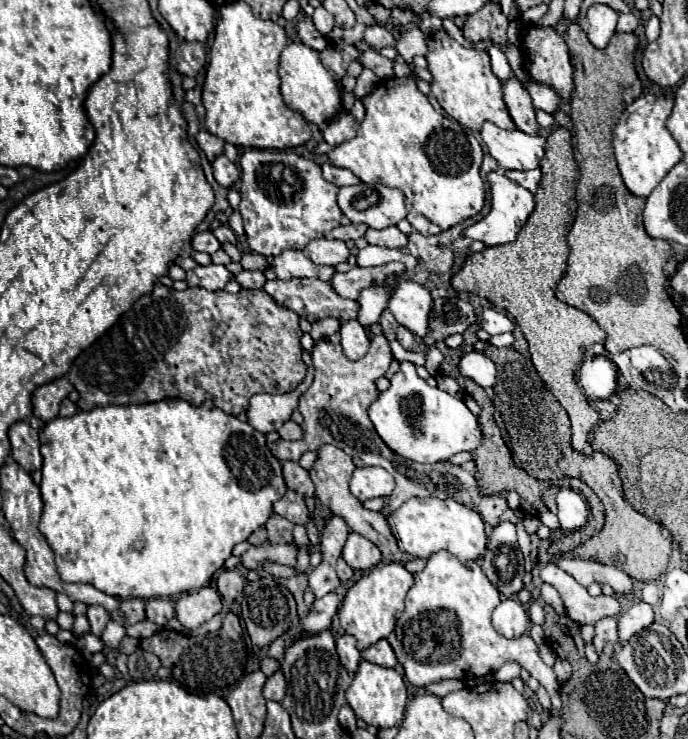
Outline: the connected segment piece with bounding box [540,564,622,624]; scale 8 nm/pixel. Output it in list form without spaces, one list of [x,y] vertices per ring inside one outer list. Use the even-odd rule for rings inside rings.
[[[544,564],[540,568],[540,578],[560,592],[566,612],[574,622],[596,624],[600,618],[618,616],[622,610],[618,598],[604,594],[592,598],[584,586],[580,586],[570,574],[560,570],[556,564]]]

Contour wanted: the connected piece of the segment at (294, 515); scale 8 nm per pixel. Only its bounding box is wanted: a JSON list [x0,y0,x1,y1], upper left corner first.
[274,490,308,524]

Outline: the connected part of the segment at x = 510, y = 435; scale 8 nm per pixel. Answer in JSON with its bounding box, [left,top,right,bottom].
[484,344,672,582]

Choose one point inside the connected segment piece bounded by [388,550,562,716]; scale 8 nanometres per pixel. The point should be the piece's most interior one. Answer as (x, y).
(445, 632)

